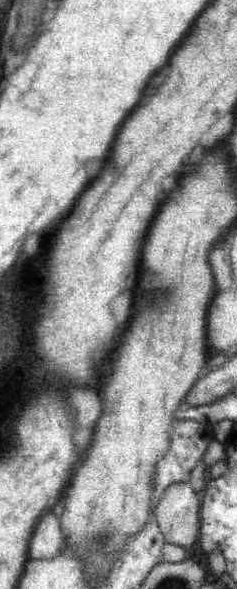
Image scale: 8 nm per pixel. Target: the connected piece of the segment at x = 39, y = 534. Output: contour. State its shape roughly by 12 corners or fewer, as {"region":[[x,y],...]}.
{"region":[[52,511],[39,518],[28,556],[51,560],[61,550],[60,520]]}

